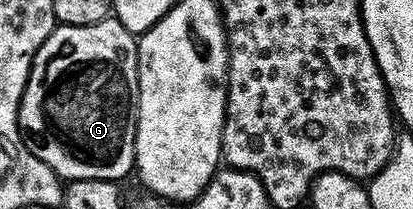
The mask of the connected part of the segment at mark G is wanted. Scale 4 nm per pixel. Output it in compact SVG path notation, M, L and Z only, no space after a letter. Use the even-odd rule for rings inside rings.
M117 17L105 18L102 22L87 26L55 25L54 31L44 40L44 44L36 52L34 63L30 65L30 75L22 93L22 103L18 105L18 129L22 138L37 158L44 160L48 168L58 173L59 178L69 181L102 180L113 182L121 180L126 173L134 170L134 141L136 140L136 124L138 123L138 44L135 35L118 22Z

